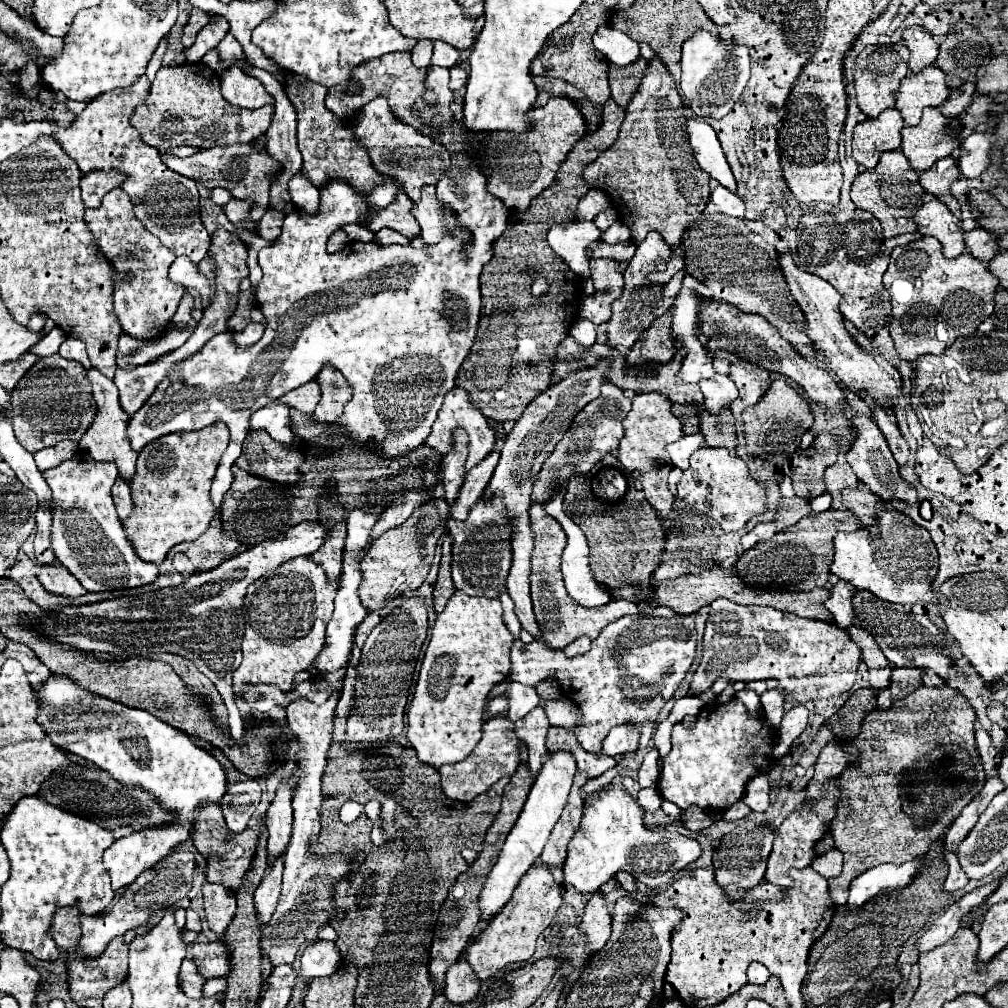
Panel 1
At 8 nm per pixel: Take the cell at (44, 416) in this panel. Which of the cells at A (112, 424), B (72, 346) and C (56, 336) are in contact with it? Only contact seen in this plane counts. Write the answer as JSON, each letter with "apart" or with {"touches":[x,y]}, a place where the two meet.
{"A":{"touches":[93,402]},"B":{"touches":[72,359]},"C":{"touches":[48,355]}}

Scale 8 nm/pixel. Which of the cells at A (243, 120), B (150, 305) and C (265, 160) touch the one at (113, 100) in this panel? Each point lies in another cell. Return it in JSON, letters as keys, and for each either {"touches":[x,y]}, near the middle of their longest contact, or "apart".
{"A":{"touches":[136,128]},"B":{"touches":[143,224]},"C":{"touches":[177,172]}}

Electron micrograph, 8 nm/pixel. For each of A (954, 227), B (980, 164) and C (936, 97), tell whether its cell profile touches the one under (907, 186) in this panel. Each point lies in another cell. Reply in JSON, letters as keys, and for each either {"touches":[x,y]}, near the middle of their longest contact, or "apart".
{"A":{"touches":[914,214]},"B":"apart","C":"apart"}

